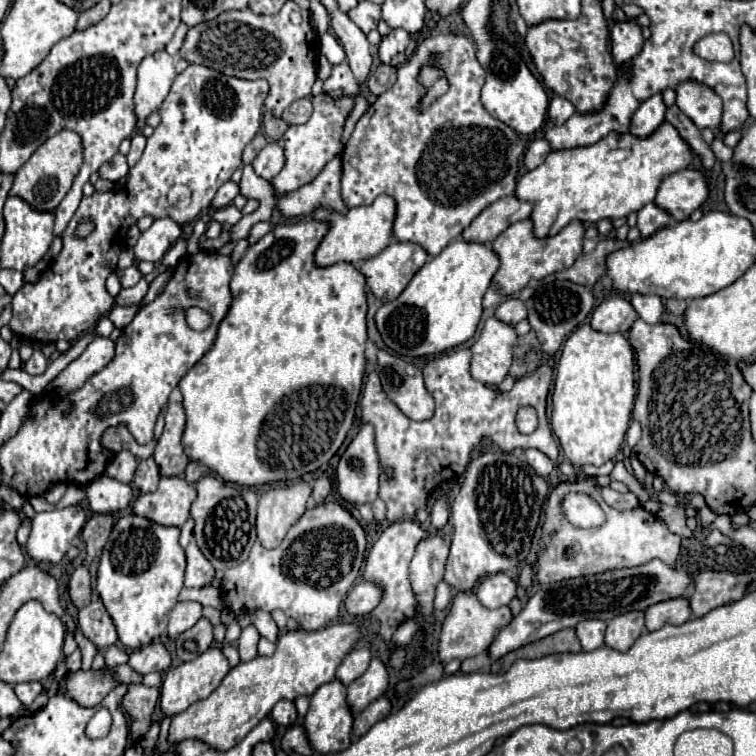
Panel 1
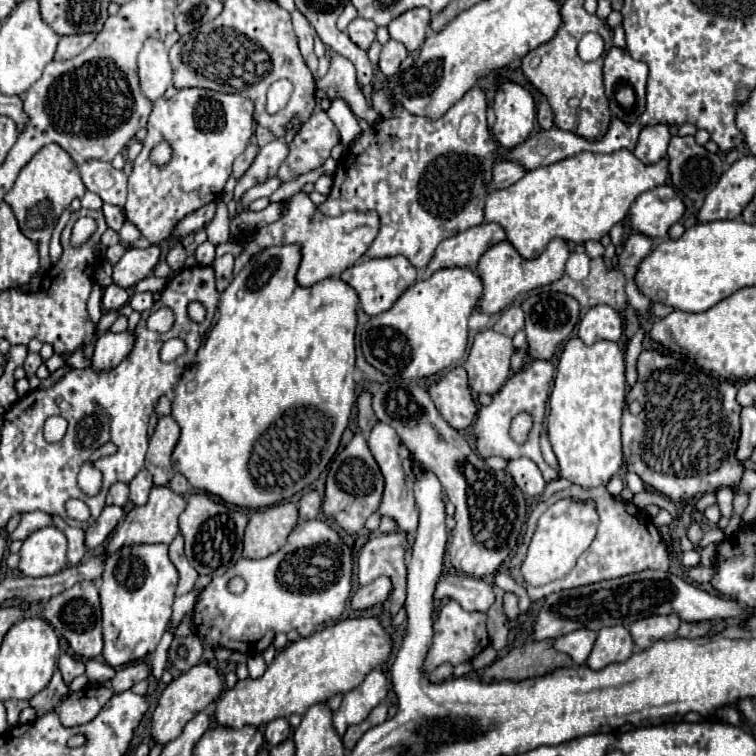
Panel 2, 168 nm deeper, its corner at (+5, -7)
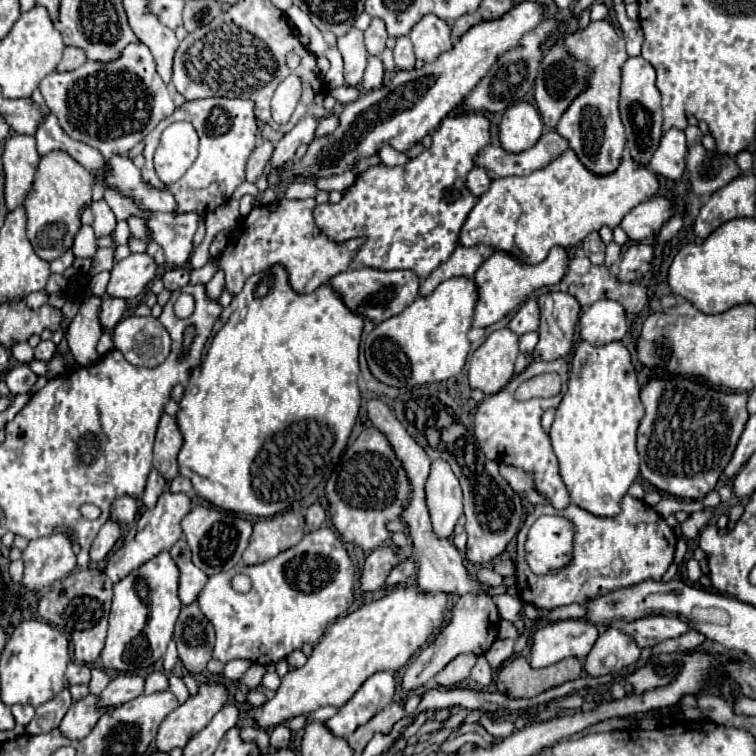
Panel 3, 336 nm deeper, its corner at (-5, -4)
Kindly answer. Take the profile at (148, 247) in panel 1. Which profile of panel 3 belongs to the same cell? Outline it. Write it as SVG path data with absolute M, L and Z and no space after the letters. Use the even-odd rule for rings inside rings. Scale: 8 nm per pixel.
M132 253L112 267L112 277L106 293L118 299L138 297L156 275L156 263L148 253Z

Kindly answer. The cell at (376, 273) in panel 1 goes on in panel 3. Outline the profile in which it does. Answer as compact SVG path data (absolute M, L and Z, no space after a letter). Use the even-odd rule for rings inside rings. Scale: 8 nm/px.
M362 267L358 271L348 269L330 279L330 287L344 301L344 305L360 315L362 319L370 319L374 323L382 323L400 311L404 311L418 297L418 277L412 271L374 271L370 267Z

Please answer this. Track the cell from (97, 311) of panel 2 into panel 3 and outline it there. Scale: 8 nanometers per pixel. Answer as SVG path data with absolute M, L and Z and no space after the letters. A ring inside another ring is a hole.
M102 271L102 273L94 275L94 277L92 277L92 281L90 281L90 291L92 291L94 295L102 297L102 295L106 293L106 285L108 285L108 279L110 279L110 271Z

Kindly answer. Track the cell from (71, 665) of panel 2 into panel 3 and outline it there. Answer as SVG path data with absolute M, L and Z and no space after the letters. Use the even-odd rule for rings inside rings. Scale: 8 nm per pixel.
M68 663L68 671L66 671L66 679L70 685L78 685L78 683L84 683L88 685L90 681L90 667L88 665L82 665L82 663Z

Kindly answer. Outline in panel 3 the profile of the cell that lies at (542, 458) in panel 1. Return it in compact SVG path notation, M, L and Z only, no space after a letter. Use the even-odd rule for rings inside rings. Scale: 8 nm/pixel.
M500 465L500 475L510 483L510 487L516 493L524 493L534 489L534 483L530 483L530 475L522 475L522 471L514 471L514 467Z

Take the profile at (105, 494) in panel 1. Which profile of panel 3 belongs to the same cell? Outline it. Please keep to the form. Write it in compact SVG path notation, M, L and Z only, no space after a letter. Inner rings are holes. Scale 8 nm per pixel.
M112 519L106 521L100 529L100 533L96 535L92 549L90 549L90 561L100 563L106 559L106 555L112 551L112 547L116 545L116 541L120 539L120 527L118 523L114 523Z

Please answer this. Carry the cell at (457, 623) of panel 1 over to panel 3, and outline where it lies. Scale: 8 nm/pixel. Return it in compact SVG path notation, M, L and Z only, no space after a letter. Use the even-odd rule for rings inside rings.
M462 595L452 609L450 623L438 633L438 637L428 647L424 647L420 651L420 655L414 659L414 663L408 665L408 669L402 677L402 689L412 691L412 689L426 685L438 671L442 671L460 653L484 655L490 649L490 645L496 641L498 619L500 619L498 609L488 595Z

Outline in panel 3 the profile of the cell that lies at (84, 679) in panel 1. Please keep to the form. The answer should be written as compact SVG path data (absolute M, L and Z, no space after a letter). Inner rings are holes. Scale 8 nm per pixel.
M86 695L78 703L74 703L58 727L60 733L72 741L84 739L96 725L98 717L104 713L102 709L96 707L96 701L98 701L96 695Z

